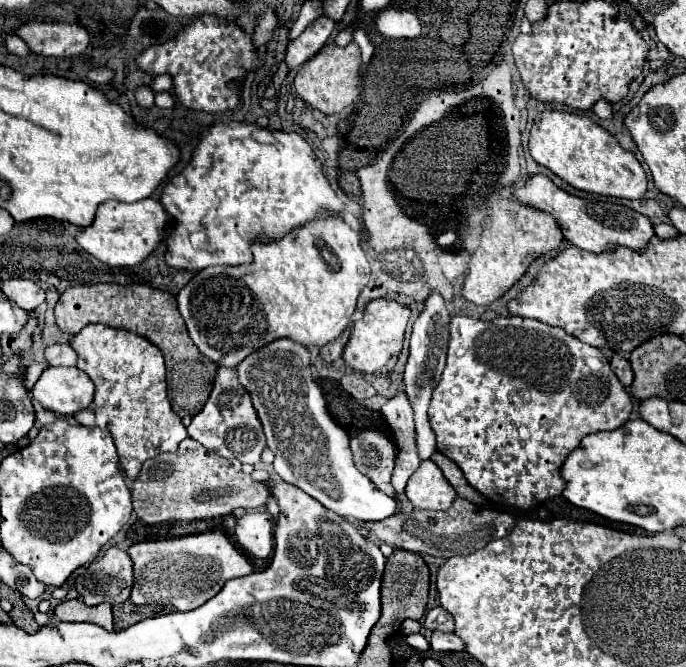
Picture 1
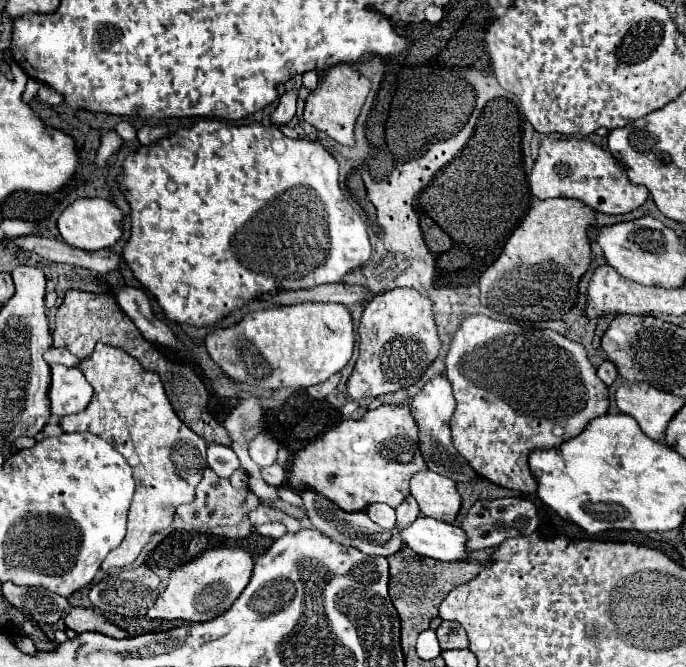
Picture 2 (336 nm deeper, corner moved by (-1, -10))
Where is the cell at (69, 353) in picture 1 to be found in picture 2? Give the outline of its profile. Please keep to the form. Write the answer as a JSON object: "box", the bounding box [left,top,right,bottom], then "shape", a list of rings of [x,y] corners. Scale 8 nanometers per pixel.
{"box":[45,347,79,367],"shape":[[[49,347],[49,349],[47,349],[45,361],[47,361],[49,365],[61,363],[61,365],[67,365],[67,367],[73,367],[73,365],[79,363],[79,359],[77,359],[73,353],[69,353],[67,349],[57,349],[57,347]]]}

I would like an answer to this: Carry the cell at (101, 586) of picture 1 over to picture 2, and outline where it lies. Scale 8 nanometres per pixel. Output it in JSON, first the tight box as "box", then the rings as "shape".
{"box":[89,565,161,617],"shape":[[[141,565],[135,569],[111,571],[103,581],[91,587],[89,599],[97,609],[105,613],[119,613],[125,617],[143,617],[157,601],[159,591],[161,591],[161,579],[147,565]]]}

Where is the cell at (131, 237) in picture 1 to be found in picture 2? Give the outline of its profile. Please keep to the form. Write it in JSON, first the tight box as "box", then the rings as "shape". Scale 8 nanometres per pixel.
{"box":[57,197,123,251],"shape":[[[79,197],[75,199],[57,219],[57,229],[63,237],[65,243],[77,249],[85,251],[97,251],[115,245],[121,239],[121,225],[123,225],[123,215],[121,211],[107,199],[89,199],[89,197]]]}

